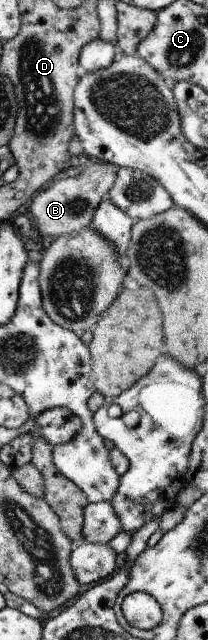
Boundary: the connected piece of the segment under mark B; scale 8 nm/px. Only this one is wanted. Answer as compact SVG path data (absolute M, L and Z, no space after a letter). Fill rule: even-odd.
M99 161L95 165L87 165L77 177L58 177L54 185L40 191L30 203L29 215L39 237L56 237L80 232L88 229L95 216L98 205L107 198L115 184L116 171L106 163Z

